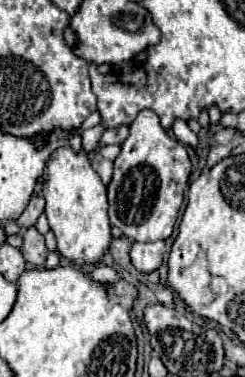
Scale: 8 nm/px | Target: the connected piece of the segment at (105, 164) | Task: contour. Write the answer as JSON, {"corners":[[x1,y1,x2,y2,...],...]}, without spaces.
{"corners":[[95,153,91,159,92,168,98,172,100,180,108,186,108,182,112,180,112,162,106,160,100,153]]}

